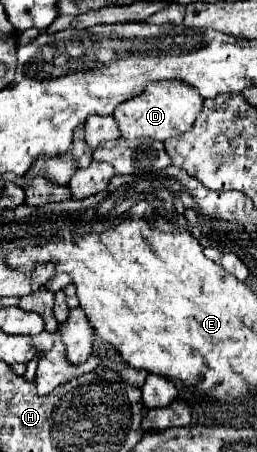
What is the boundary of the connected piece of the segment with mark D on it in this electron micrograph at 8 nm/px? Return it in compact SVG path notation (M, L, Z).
M160 80L160 82L150 82L140 96L122 102L114 110L112 116L118 122L124 138L128 138L128 140L154 138L154 140L164 142L168 138L176 138L192 128L198 114L202 112L202 102L204 102L204 98L192 86L188 86L180 80Z

